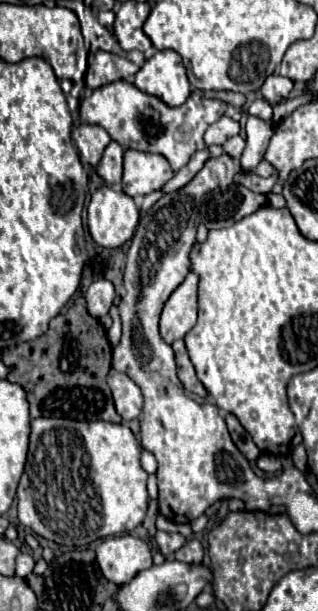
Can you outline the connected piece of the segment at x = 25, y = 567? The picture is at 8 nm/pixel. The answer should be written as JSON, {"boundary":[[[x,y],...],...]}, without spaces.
{"boundary":[[[20,553],[16,557],[16,575],[26,577],[32,569],[34,569],[34,559],[30,555],[26,555],[26,553]]]}

